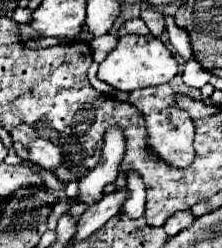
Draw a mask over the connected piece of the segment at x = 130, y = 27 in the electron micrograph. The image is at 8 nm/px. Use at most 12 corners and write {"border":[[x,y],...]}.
{"border":[[132,19],[122,25],[122,33],[146,35],[142,19]]}

